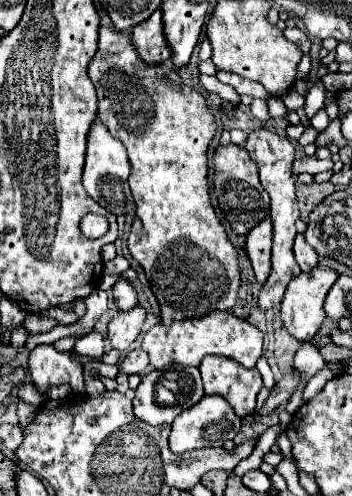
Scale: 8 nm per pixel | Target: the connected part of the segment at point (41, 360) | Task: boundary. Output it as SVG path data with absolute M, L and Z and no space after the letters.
M40 344L30 352L28 370L34 378L34 386L46 394L48 386L70 384L74 390L84 392L82 364L74 358L74 350L60 352L52 344Z

